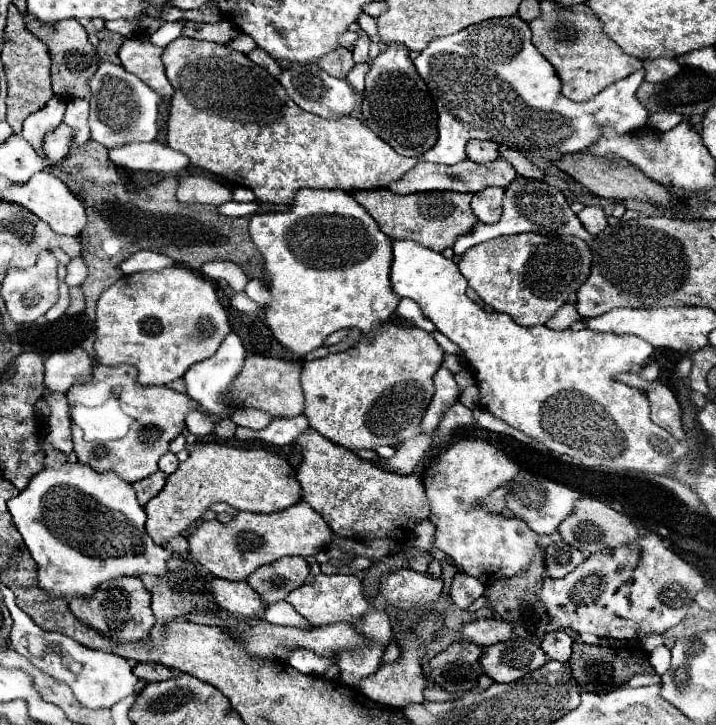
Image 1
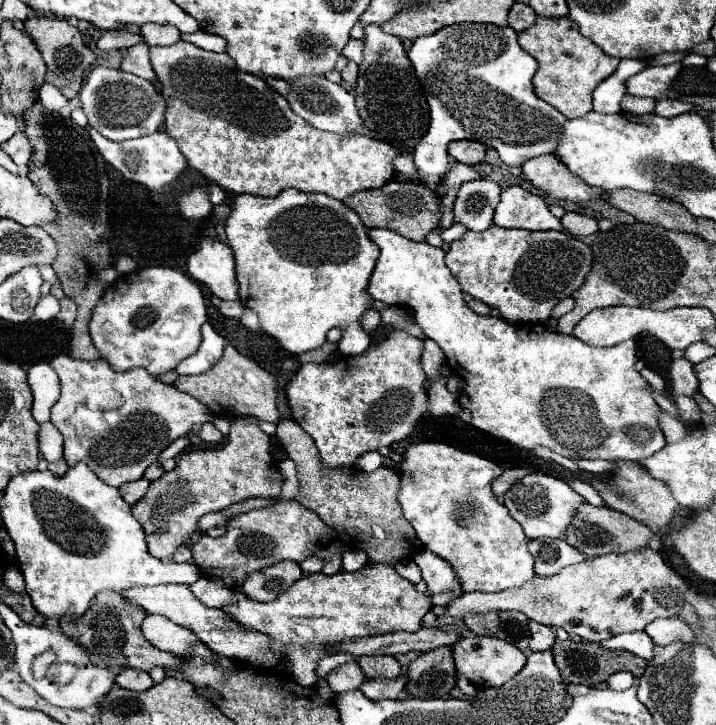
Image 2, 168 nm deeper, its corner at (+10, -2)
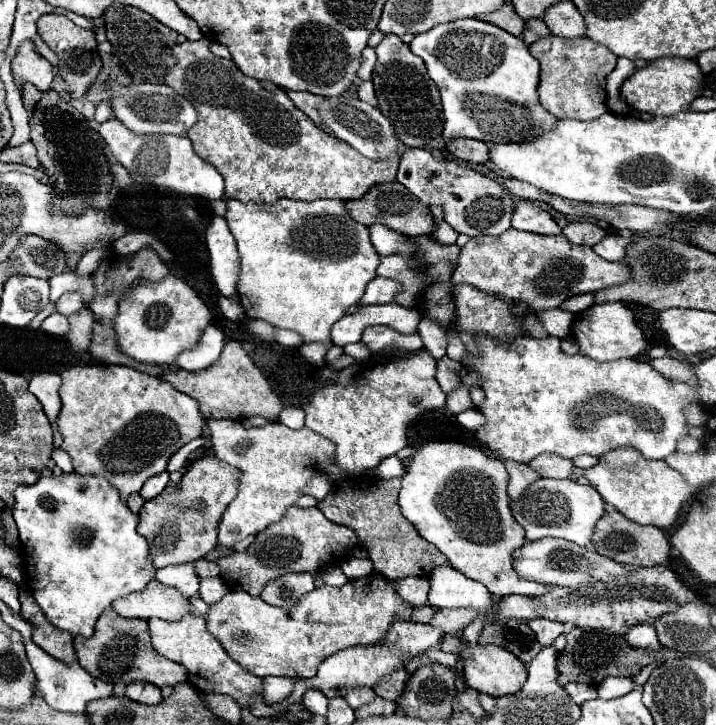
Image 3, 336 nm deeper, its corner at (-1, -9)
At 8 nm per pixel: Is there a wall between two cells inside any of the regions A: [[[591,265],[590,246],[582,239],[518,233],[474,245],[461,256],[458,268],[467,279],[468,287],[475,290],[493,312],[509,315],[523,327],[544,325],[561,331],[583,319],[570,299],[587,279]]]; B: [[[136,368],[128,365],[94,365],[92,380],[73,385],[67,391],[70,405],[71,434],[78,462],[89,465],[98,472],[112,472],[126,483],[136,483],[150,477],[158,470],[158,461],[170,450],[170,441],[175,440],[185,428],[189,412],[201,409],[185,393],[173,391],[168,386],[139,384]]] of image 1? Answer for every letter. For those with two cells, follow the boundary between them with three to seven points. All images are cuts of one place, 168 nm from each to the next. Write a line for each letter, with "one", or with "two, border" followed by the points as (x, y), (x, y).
A: two, border (569, 302), (565, 302), (545, 324)
B: one

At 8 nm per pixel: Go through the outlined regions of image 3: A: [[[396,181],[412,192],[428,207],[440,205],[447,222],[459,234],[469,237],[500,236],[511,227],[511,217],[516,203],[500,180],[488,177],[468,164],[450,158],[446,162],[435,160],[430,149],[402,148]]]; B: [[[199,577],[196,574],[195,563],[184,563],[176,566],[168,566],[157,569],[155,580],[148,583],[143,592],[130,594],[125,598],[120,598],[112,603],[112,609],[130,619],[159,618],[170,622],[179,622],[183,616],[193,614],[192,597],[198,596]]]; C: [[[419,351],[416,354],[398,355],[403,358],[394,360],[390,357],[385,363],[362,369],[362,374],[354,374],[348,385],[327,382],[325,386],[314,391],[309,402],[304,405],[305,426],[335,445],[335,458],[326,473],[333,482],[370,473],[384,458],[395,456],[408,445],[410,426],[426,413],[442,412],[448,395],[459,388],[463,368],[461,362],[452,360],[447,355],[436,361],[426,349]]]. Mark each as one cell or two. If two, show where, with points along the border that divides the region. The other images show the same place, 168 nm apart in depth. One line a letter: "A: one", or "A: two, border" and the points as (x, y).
A: one
B: two, border (155, 579), (166, 585), (171, 585), (189, 598)
C: two, border (437, 361), (434, 377), (446, 397)

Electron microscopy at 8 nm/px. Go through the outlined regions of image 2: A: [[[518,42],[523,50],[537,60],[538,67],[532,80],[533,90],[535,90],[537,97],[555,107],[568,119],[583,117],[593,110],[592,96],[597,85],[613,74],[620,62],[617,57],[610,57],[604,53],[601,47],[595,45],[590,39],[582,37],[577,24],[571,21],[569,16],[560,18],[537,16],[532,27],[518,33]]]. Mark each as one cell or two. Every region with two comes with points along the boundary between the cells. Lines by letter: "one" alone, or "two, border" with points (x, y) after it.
A: one

